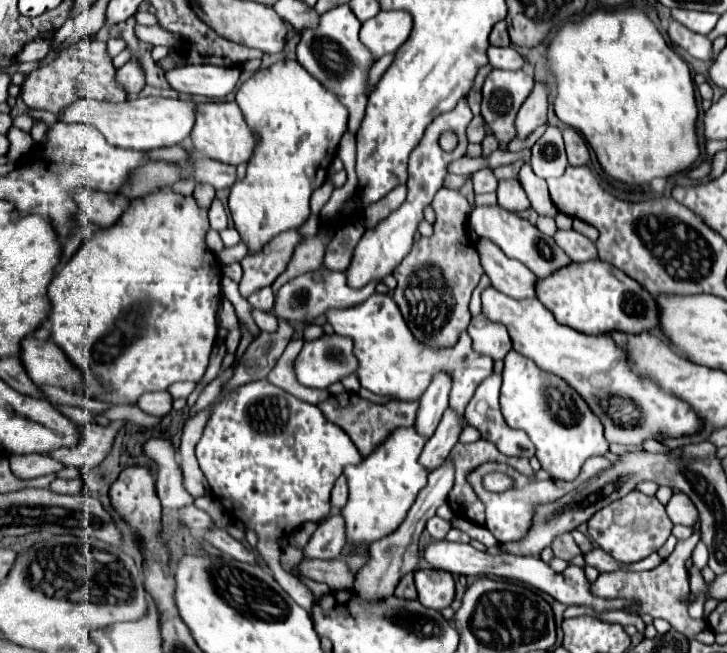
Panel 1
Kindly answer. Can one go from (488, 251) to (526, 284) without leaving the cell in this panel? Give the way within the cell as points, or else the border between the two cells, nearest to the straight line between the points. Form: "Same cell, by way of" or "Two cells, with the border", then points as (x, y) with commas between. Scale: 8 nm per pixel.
Same cell, by way of (526, 281)

